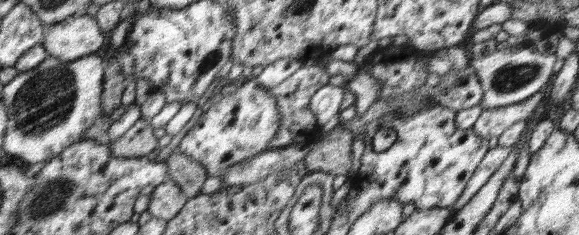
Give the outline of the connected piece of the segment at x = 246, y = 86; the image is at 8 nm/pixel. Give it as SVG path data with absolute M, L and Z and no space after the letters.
M256 78L246 79L238 83L236 92L214 98L176 149L196 161L200 169L206 169L207 175L222 177L226 169L270 149L280 131L280 123L278 99L271 88L258 84Z

